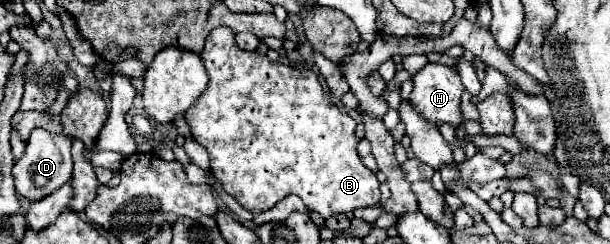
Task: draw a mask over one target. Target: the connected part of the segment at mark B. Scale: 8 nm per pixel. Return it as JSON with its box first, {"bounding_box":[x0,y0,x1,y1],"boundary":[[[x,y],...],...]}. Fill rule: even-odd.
{"bounding_box":[185,27,379,219],"boundary":[[[227,27],[213,29],[205,41],[201,59],[205,63],[209,83],[197,103],[189,109],[189,113],[185,113],[185,119],[191,127],[193,139],[209,153],[213,177],[219,179],[225,191],[247,211],[253,215],[263,213],[287,195],[299,195],[303,203],[323,219],[379,203],[379,181],[357,155],[357,123],[331,103],[331,99],[323,93],[319,75],[313,69],[295,69],[283,63],[273,63],[267,55],[259,55],[257,51],[245,53],[237,49],[233,33]]]}

